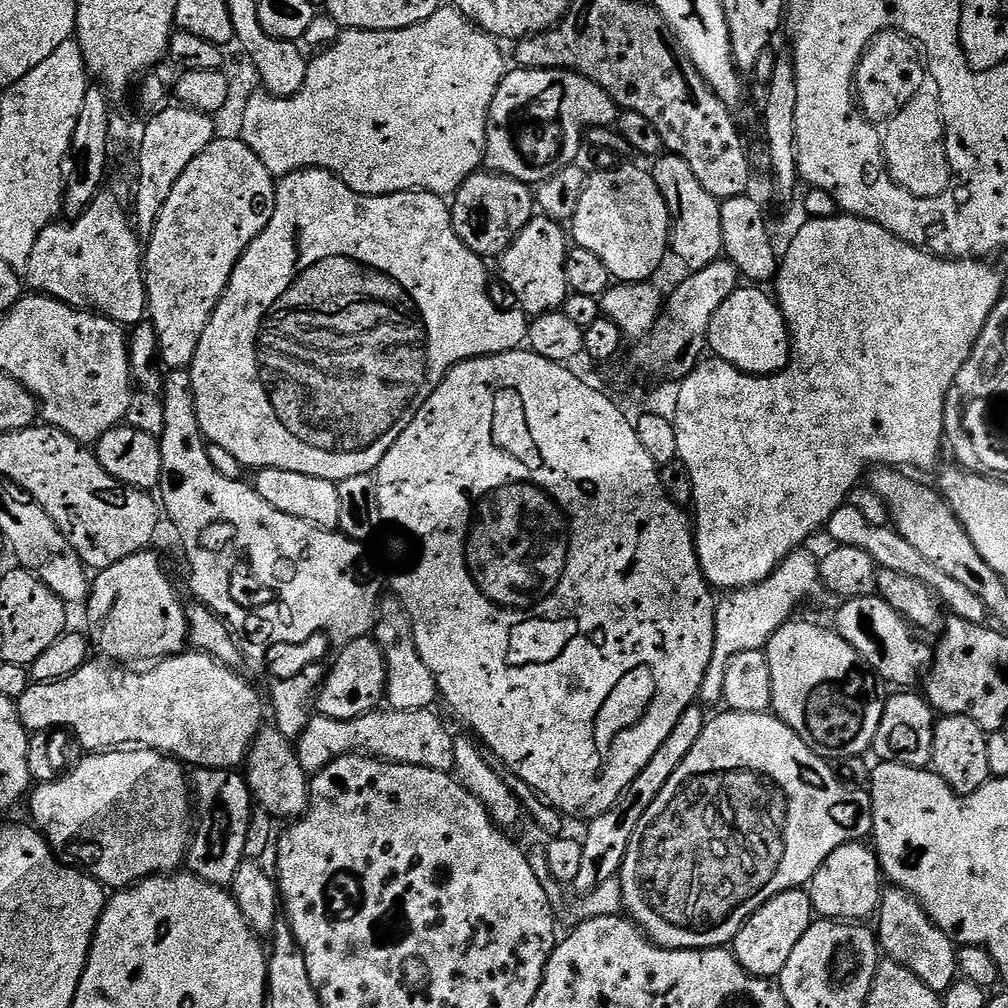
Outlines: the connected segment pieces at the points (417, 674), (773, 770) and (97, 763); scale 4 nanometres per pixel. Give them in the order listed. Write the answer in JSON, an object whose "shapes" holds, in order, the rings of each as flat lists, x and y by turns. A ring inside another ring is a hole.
{"shapes":[[[395,598,383,601,382,615,374,629,374,639,384,651,384,661,388,667,388,691,386,704,394,712,423,712,433,707,432,703,438,700,434,674,422,662,416,649,416,635,412,629,412,617,404,605]],[[724,710,721,716,716,716,713,720,711,717,711,719,705,723,702,734,698,738,698,742,694,742,694,750,690,750,690,754,686,754,682,766,678,766,678,770,674,770,674,778,670,778,670,782,666,782,666,790,662,790,662,794,658,794,658,798,654,798,654,806,650,806,650,810,646,810,642,822,638,822,638,830,630,842,628,853,624,859,624,865,620,867,620,875,618,877,620,885,622,886,622,894,624,895,624,912,627,913,631,919,636,921,636,925,644,931,644,935,658,948,718,948,721,946,728,946,731,945,736,935,742,930,744,923,757,912,761,906,766,902,770,902,770,898,774,898,778,894,782,894,791,888,804,888,805,885,811,881,812,875,814,875,826,862,826,858,830,858,830,854,834,854,834,850,838,850,838,846,842,846,843,844,855,844,871,836,872,798,867,791,861,790,859,787,841,780,837,769,833,767,825,757,816,753,813,748,806,746,806,742,802,742,802,738,798,738,798,734,794,730,790,730,790,726,786,726,782,723,779,716,769,714,768,712,746,714,745,712]],[[128,746,123,750,109,750,106,752,94,752,83,757,72,768,69,776,61,775,51,782,40,782,31,789,27,797,26,805,32,811,32,821,35,827,39,829,45,840,52,845,53,852,56,853,65,863,75,865,76,859,89,864,89,875,92,875,97,882,104,885,108,890,123,890,131,888,132,885,148,879,149,876,162,876,172,874,185,863,188,855,188,846,192,842,194,831,194,800,190,795,190,776,186,771,185,765,181,761,173,758,171,755,163,752,155,752,152,748,143,746]]]}

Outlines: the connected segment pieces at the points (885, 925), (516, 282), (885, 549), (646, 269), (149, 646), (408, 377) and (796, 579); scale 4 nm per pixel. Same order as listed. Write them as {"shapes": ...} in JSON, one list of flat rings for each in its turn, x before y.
{"shapes":[[[888,891,881,895,878,909,878,944,883,955,906,966,906,970,910,970,921,982,930,986,930,990,941,994,947,992,958,980,957,945,928,917,923,906,909,892]],[[543,214,533,215,522,234,514,241,504,255,499,257,500,276,506,287,512,291,519,307,529,317,535,318,547,312,558,312,568,301,570,289,566,282,566,262,570,236,565,225,559,220,551,220]],[[846,502,841,508,834,510,834,514,827,522,826,532,836,539,833,541,837,545,845,544,866,550,876,559,877,565,883,571,902,574,922,582,951,615,962,618,971,624,984,624,989,619,990,613,982,602,982,598,975,596,963,582,950,578,950,574,942,574,942,570,938,570,938,566,934,566,934,562,928,561,916,547,910,546,910,542,906,542,906,538,902,538,902,534,896,531,895,527,874,526,863,516,862,510,858,510,852,503]],[[621,166,609,172,597,171,596,176,589,175,578,210,570,221,570,236,575,247,591,250,606,262,613,281,626,284,643,284,653,279,652,275,660,268,660,263,670,252,670,221,668,207,652,180,651,171]],[[145,550,114,566,99,569,86,601,87,635,104,656,112,660,153,660,178,656,189,643,186,604,180,601,160,556]],[[303,168,300,172,291,172,290,175,283,177,276,185,274,218,270,218,266,230,262,230,262,234,258,234,258,238,254,238,254,242,250,242,250,246,236,264,236,268,232,272,232,277,228,283,228,289,222,294,218,306,213,310,210,322,202,334,202,342,198,342,198,350,194,354,190,365,194,398,196,399,196,413,198,414,198,422,200,423,200,429,205,441,214,446,222,446,222,450,234,454,234,458,238,458,238,462,242,462,245,469,248,470,259,470,261,468,294,470,294,474,310,474,314,478,322,478,323,480,333,482,354,478,358,474,375,473,382,462,382,458,386,458,386,450,390,450,390,446,394,446,394,442,398,442,398,438,402,438,402,430,406,430,406,426,410,426,410,422,414,422,418,410,422,410,422,406,426,406,430,394,434,394,434,390,438,390,438,386,448,377,448,372,454,365,462,363,463,360,473,360,479,356,493,356,503,352,514,352,527,341,529,317,520,310,503,312,492,301,492,296,488,293,488,272,484,269,484,264,485,261,473,254,464,245,462,238,458,238,458,234,452,225,451,207,446,203,443,196,435,196,433,192,422,192,419,190,415,192,399,192,393,196,363,196,354,190,350,190,350,186,346,186,346,182,342,182,324,168]],[[807,549,794,551,779,565,776,572,770,578,753,588,738,588,727,593,725,600,721,599,716,606,716,641,714,642,714,654,710,666,704,675,704,681,700,687,698,697,699,703,704,706,708,704,720,704,724,699,724,687,726,686,726,672,728,664,738,654,747,652,759,652,767,649,768,639,784,624,793,619,799,604,813,604,816,608,835,609,838,604,837,597,833,596,820,581,819,561,817,557,808,553]]]}

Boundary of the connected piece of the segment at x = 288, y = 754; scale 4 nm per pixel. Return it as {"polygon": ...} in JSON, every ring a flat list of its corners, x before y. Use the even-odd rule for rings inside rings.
{"polygon":[[275,726,260,729,259,736,248,752,247,768,246,779,252,792,252,799,263,811,274,818,280,819,281,816,284,820,289,819,288,821,299,818,308,811,309,773,302,770,293,741,285,738]]}

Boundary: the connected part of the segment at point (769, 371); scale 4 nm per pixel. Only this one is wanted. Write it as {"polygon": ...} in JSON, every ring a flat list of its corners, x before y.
{"polygon":[[740,286,719,306,710,322,708,345,717,361,749,377,773,376,788,367,792,342,780,305,763,287]]}

